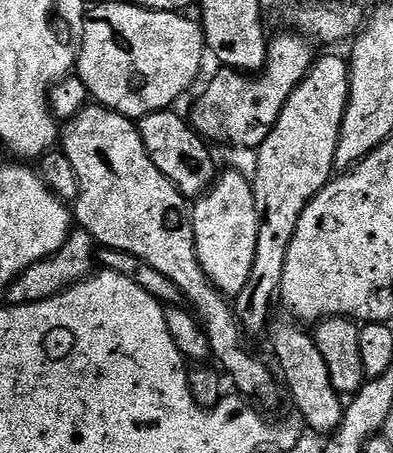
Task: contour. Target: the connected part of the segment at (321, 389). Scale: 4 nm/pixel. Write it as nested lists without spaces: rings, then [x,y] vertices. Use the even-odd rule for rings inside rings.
[[[276,322],[269,331],[271,351],[279,362],[278,374],[281,379],[283,374],[282,382],[285,384],[286,394],[287,391],[291,394],[291,401],[299,410],[300,417],[307,422],[308,429],[324,437],[330,436],[343,420],[344,400],[333,389],[333,381],[329,381],[329,365],[325,365],[325,357],[321,357],[321,349],[317,349],[314,338],[308,332],[306,335],[303,332],[306,330],[298,322],[290,322]]]

